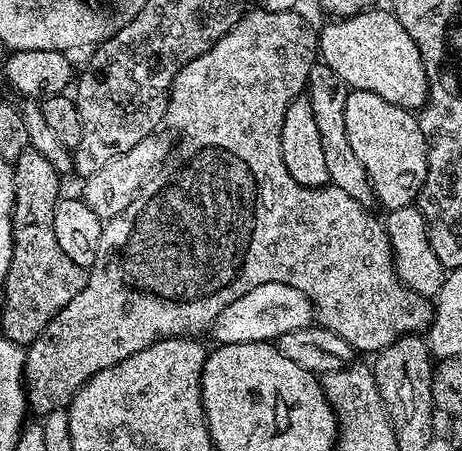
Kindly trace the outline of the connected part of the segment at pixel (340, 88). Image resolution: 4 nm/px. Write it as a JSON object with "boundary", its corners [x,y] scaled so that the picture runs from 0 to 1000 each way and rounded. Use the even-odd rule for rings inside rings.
{"boundary":[[[686,140],[677,144],[662,211],[671,220],[671,237],[680,237],[680,264],[688,273],[688,290],[697,290],[697,330],[706,335],[706,361],[710,364],[710,399],[729,410],[758,441],[781,450],[803,448],[810,437],[805,404],[797,399],[797,381],[784,370],[775,344],[766,344],[766,326],[758,326],[758,308],[749,308],[749,282],[745,279],[745,239],[755,211],[755,195],[712,144]]]}

